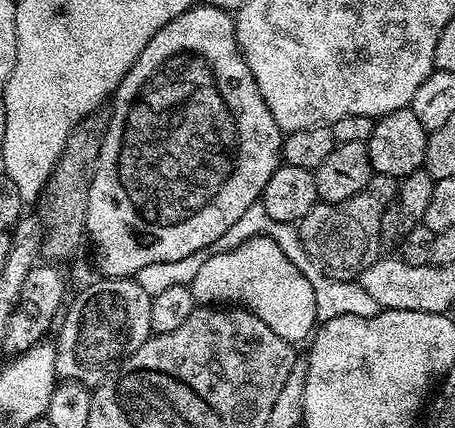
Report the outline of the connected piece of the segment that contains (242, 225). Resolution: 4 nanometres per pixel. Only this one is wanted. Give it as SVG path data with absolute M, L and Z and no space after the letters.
M263 203L252 204L250 210L246 210L246 214L242 214L242 218L238 218L238 222L234 222L234 226L230 226L230 230L226 230L226 234L222 234L222 238L218 238L218 242L212 244L211 251L226 252L229 248L236 248L255 236L268 236L274 242L278 242L278 246L282 246L282 254L286 254L286 258L290 258L290 262L298 266L298 270L307 278L310 286L314 286L317 321L323 322L343 316L370 318L381 312L378 302L374 302L374 298L370 298L370 294L366 294L366 290L362 290L362 286L356 280L335 280L322 271L306 254L300 241L299 227L286 222L274 222L274 218L266 214Z

